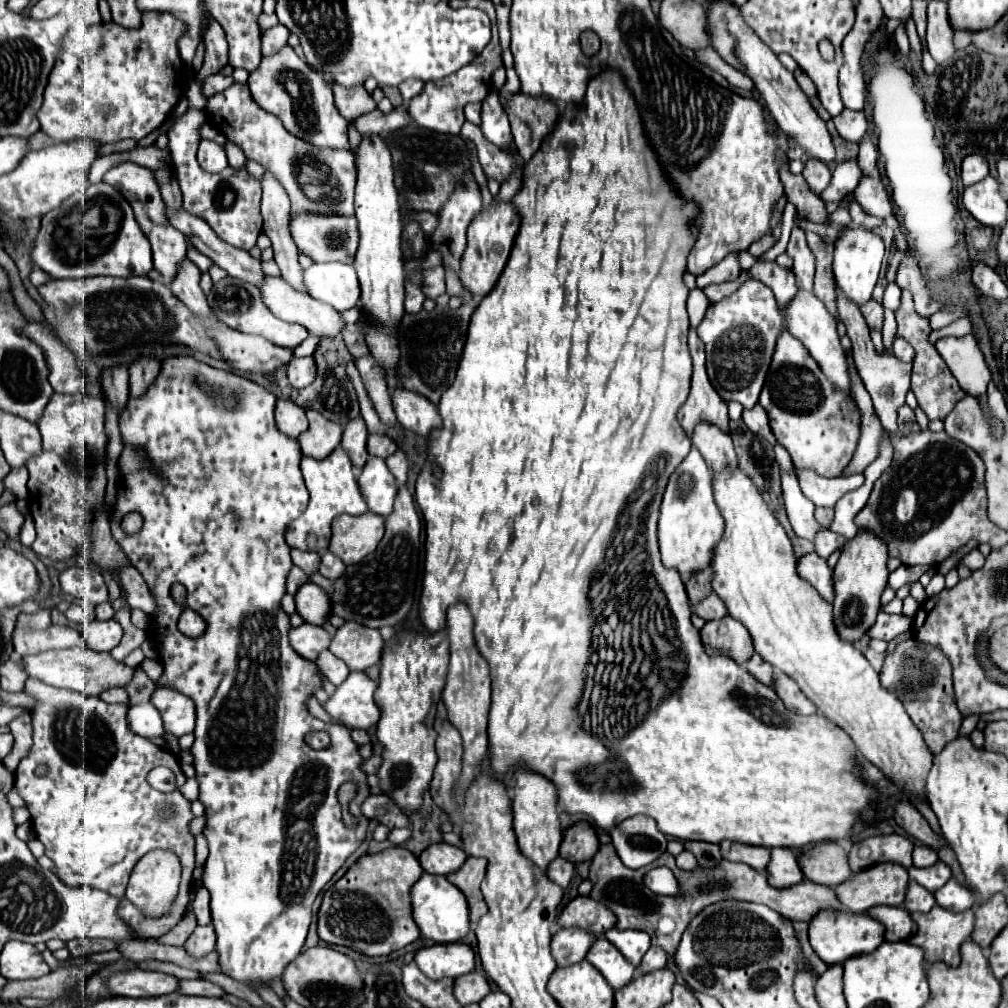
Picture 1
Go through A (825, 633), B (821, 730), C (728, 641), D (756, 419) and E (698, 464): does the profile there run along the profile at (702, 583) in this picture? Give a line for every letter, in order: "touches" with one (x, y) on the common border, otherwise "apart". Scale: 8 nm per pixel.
A: touches (709, 578)
B: touches (687, 592)
C: apart
D: apart
E: touches (695, 571)

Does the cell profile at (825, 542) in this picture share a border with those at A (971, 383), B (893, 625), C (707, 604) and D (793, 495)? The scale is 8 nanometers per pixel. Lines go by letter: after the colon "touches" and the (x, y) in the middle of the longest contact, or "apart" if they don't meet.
A: apart
B: apart
C: apart
D: touches (814, 535)

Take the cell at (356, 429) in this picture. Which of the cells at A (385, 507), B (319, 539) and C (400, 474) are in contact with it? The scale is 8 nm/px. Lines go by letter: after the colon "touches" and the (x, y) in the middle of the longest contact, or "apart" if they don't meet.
A: touches (364, 464)
B: touches (349, 457)
C: apart

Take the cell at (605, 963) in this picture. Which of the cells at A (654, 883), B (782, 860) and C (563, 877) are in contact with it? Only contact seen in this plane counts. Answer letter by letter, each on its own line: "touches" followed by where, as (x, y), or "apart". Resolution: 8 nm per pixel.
A: apart
B: apart
C: apart

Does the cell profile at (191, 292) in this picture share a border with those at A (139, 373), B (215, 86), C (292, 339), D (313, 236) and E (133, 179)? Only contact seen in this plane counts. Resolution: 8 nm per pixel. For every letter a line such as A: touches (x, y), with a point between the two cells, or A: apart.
A: apart
B: apart
C: touches (210, 306)
D: apart
E: touches (177, 273)

